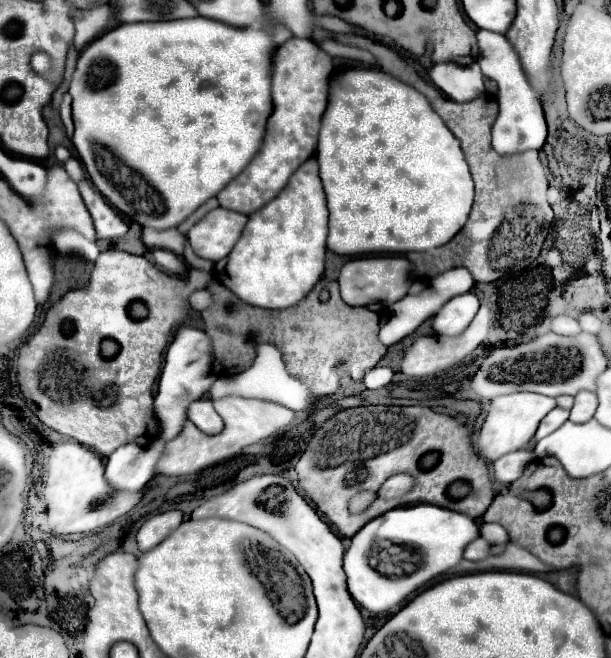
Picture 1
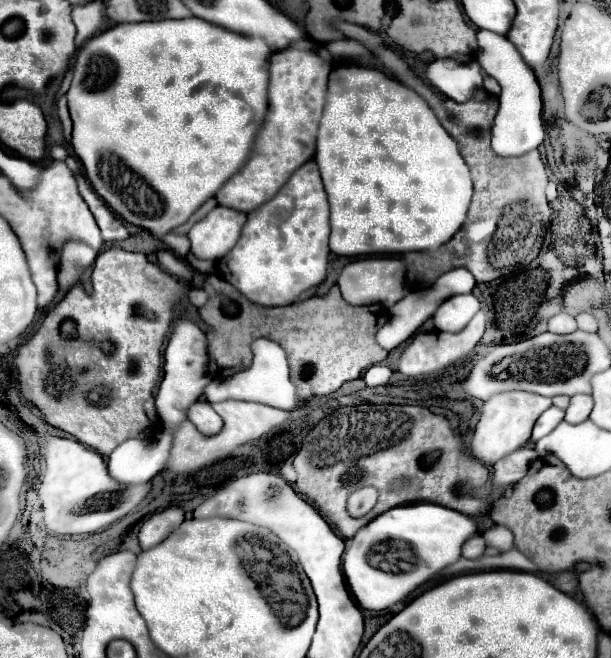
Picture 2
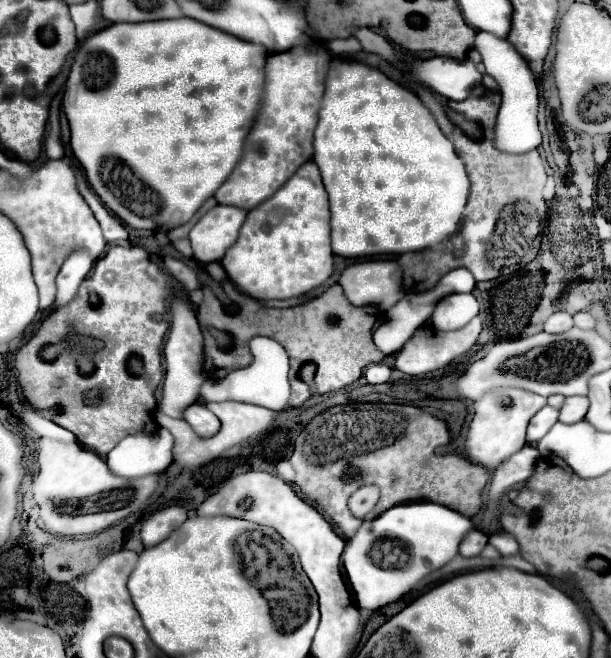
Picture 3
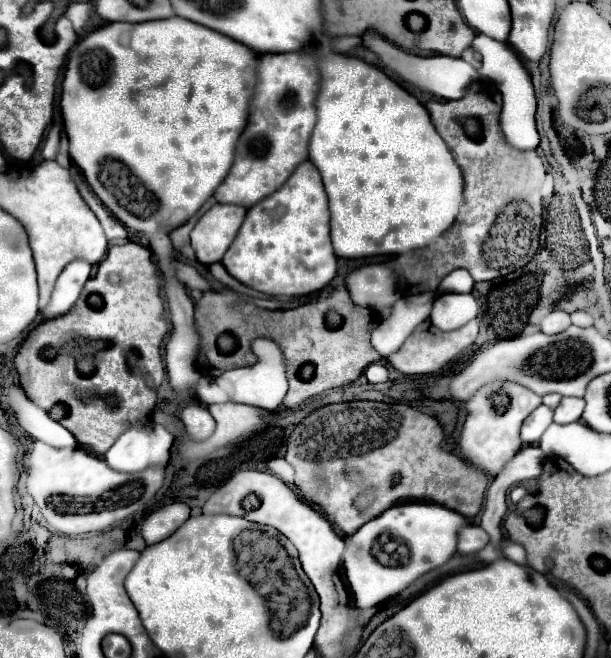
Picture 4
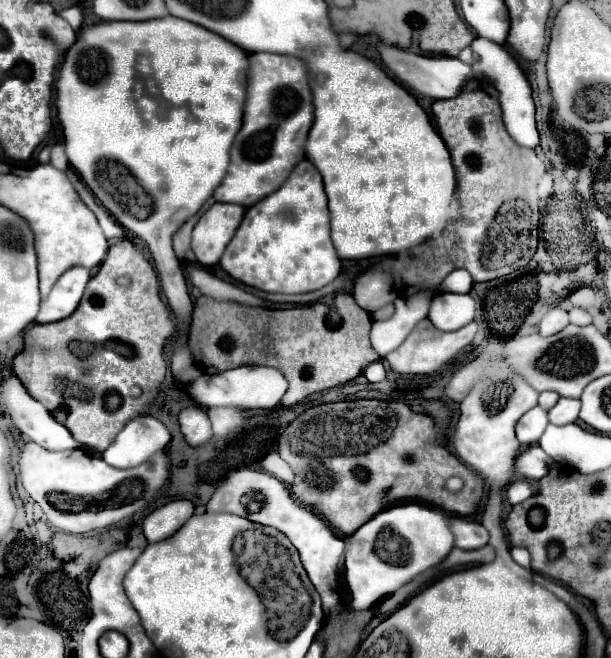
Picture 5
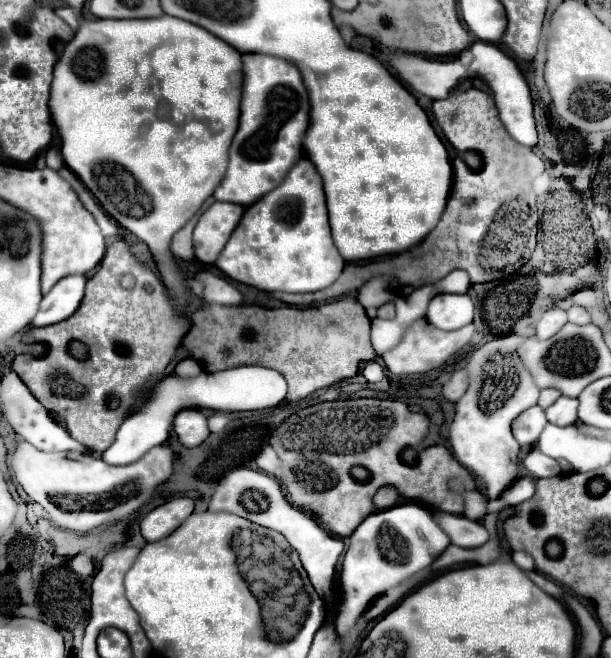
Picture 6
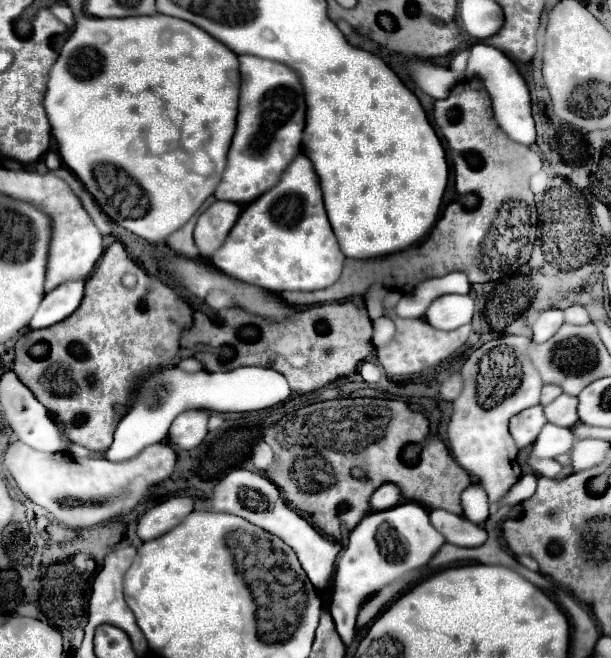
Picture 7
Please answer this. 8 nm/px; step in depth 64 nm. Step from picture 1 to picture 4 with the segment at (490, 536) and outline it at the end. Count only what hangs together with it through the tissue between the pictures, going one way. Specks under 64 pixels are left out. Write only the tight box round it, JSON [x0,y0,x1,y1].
[502,542,526,564]

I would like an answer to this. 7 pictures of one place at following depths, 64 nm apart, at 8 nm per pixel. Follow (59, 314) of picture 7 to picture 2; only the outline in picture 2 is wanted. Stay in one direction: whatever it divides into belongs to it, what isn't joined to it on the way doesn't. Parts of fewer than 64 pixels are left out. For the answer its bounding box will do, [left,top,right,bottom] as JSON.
[62,240,98,290]

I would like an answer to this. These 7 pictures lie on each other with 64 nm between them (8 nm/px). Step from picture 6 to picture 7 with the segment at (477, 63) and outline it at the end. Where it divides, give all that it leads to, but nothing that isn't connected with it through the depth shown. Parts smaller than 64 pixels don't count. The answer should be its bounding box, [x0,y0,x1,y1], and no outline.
[468,44,536,146]

